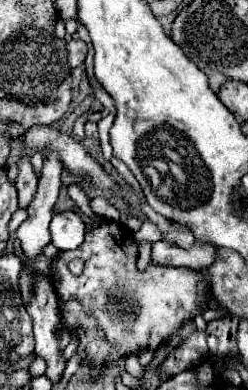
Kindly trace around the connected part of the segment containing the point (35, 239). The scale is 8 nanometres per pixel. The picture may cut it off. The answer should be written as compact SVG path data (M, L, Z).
M46 153L42 173L38 175L38 191L28 207L28 219L16 231L16 237L20 239L22 251L28 259L34 259L38 253L42 253L42 247L50 243L48 225L54 215L52 207L60 191L60 173L62 163L58 159L58 153Z

